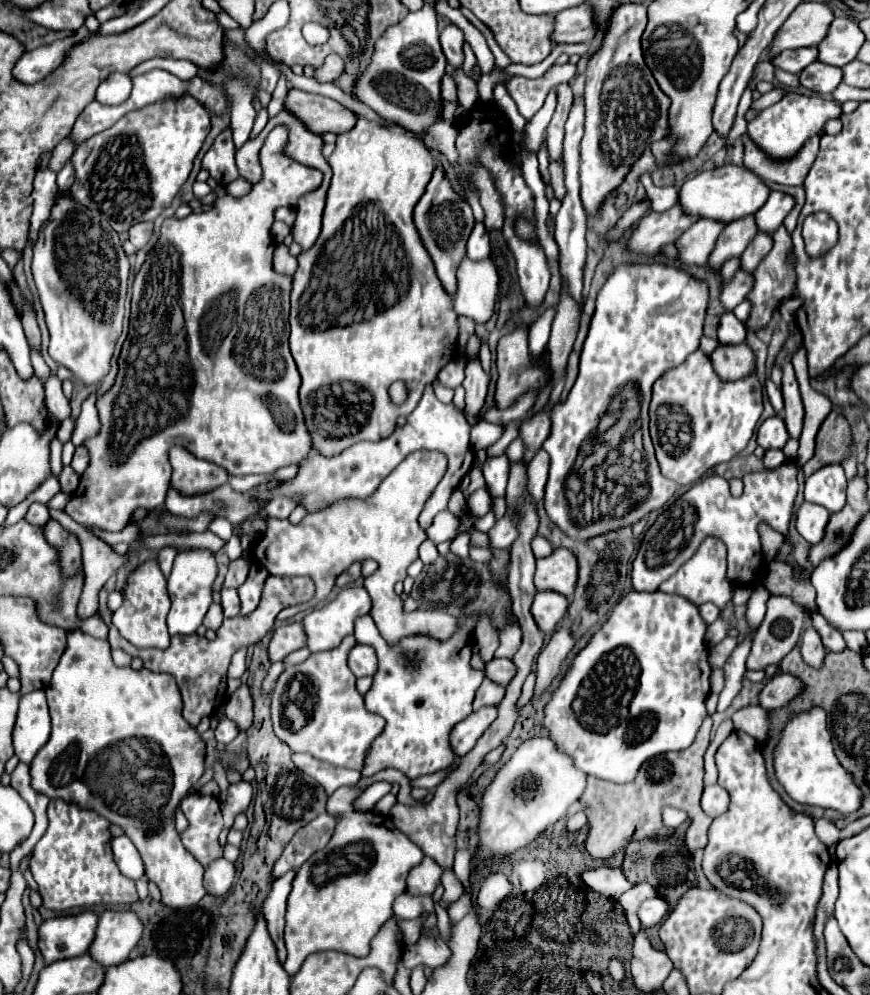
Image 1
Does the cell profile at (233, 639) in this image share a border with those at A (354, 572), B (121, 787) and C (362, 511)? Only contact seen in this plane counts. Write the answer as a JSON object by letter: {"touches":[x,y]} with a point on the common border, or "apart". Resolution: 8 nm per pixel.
{"A":"apart","B":{"touches":[178,691]},"C":{"touches":[294,605]}}

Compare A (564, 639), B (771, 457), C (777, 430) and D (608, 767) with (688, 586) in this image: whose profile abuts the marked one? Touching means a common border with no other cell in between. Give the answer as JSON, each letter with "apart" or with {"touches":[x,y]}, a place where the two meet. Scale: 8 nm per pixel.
{"A":"apart","B":"apart","C":"apart","D":{"touches":[679,595]}}

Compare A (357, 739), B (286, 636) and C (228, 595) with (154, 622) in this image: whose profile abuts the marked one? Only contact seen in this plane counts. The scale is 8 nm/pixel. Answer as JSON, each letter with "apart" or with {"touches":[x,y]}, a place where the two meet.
{"A":"apart","B":"apart","C":"apart"}

